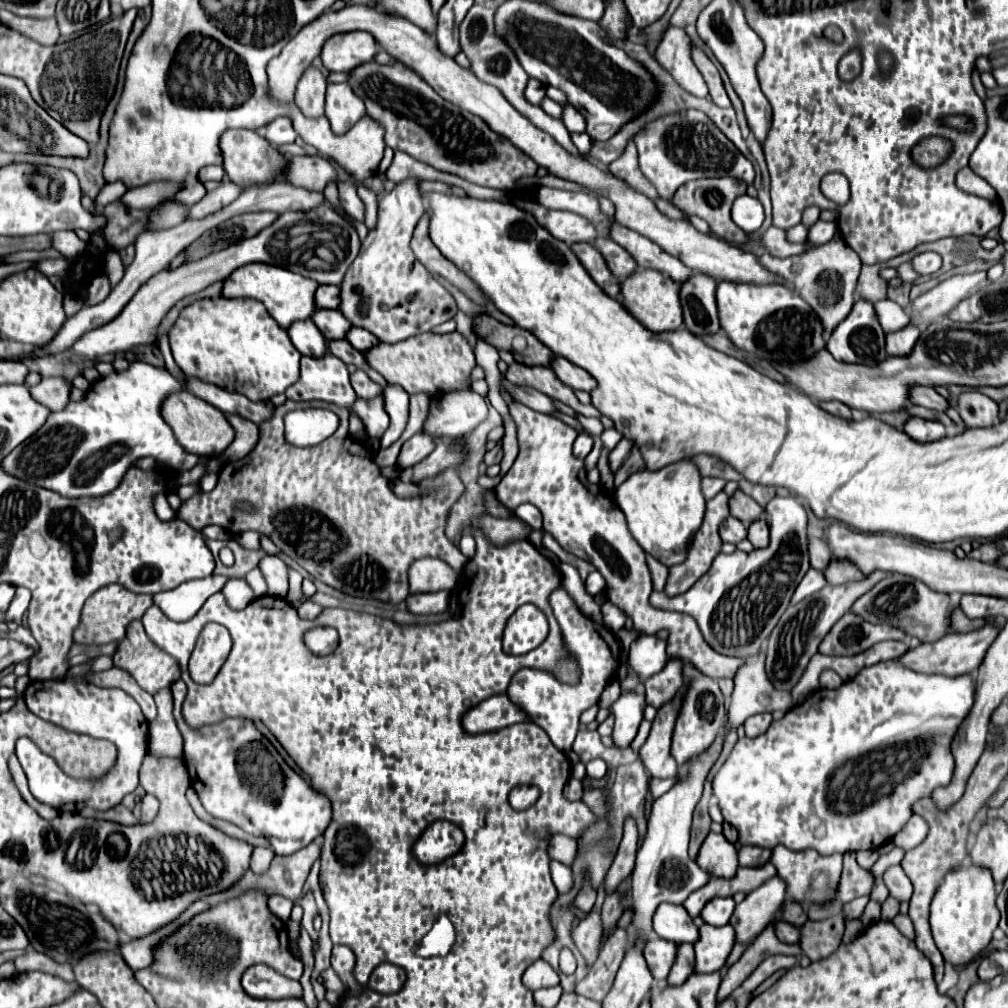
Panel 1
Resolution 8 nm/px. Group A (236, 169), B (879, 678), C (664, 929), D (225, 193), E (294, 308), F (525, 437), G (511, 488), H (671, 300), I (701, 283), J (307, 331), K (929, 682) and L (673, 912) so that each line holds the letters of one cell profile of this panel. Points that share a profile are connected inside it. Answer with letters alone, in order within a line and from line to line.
A
B K
C L
D
E
F G
H
I
J

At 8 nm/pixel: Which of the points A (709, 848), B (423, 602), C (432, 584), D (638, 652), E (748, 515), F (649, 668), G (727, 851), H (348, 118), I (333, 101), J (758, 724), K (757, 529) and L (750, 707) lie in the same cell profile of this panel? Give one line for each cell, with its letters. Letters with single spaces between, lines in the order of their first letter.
A G
B
C
D F
E
H I
J
K
L

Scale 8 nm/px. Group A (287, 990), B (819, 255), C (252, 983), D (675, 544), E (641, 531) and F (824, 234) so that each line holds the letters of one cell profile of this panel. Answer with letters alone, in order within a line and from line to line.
A C
B
D E
F

